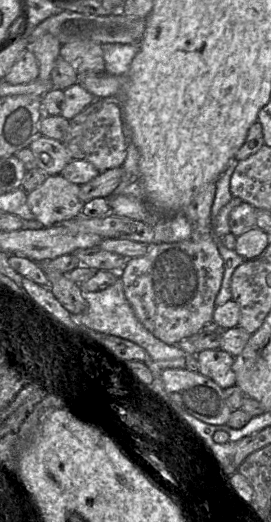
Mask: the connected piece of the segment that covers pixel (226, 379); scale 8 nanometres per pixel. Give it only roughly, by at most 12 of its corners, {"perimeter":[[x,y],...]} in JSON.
{"perimeter":[[221,349],[196,357],[200,374],[222,389],[236,385],[235,357]]}

